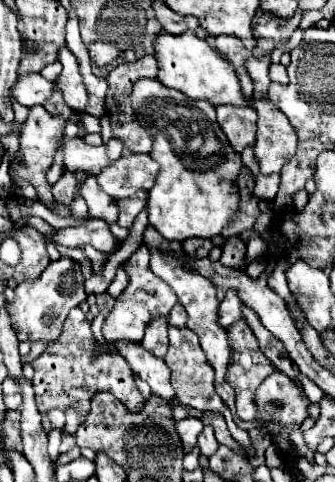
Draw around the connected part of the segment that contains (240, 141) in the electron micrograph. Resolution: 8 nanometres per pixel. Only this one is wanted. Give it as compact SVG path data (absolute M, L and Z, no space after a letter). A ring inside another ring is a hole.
M216 106L216 114L222 132L228 136L236 152L242 152L244 146L254 144L256 112L250 106Z

